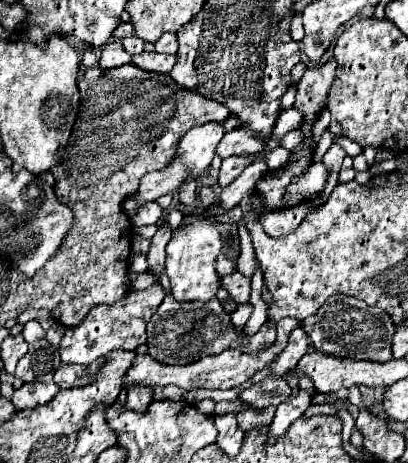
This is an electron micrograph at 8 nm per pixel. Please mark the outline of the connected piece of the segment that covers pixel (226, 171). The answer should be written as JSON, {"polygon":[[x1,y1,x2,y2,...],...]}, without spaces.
{"polygon":[[247,155,247,157,229,157,229,159,223,159,221,163,221,171,219,171,219,185,225,187,229,183,233,183,241,171,251,165,255,161,255,155]]}

